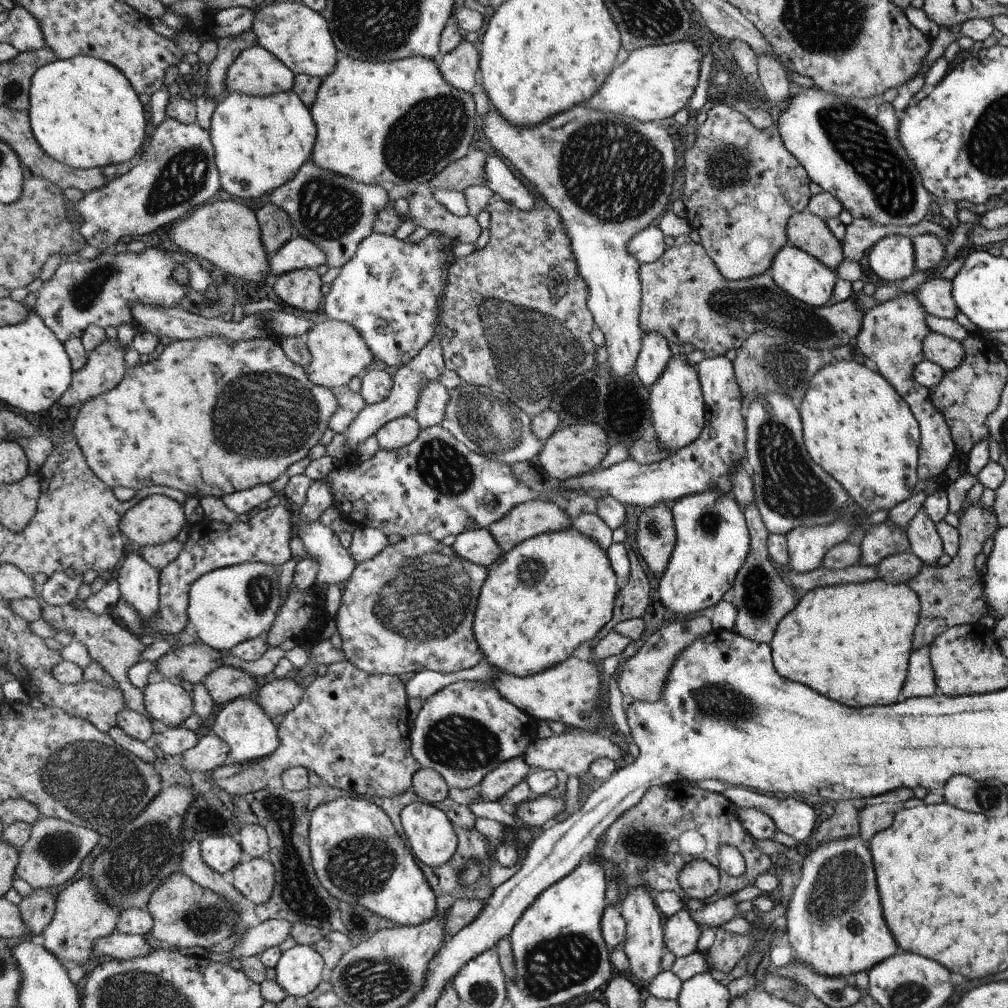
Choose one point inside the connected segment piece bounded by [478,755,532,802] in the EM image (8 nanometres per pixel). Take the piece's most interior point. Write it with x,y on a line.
501,780

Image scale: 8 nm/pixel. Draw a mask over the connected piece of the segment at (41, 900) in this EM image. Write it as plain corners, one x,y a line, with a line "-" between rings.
37,890
24,897
19,905
24,924
32,934
40,934
55,913
55,898
46,890

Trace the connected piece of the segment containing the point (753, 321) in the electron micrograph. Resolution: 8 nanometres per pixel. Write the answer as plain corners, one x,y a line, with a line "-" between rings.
688,235
675,238
675,244
653,263
643,263
642,277
642,329
644,333
661,332
669,344
691,343
695,349
704,350
706,358
725,355
729,350
737,350
756,331
779,336
787,341
807,345
810,348
830,350
846,346
862,330
864,312
858,310
853,297
830,306
813,307
791,293
784,292
774,279
764,272
746,280
729,281
719,271
715,261
707,255
707,249
697,244

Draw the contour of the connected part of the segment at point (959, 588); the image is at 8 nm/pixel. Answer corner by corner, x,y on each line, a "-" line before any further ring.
982,503
967,504
959,512
959,549
958,554
944,568
933,568
923,564
919,573
906,584
911,586
919,595
922,602
922,618
915,628
914,648
931,645
946,628
979,624
987,612
987,602
983,589
982,546
988,538
992,538
1000,528
997,514
993,506
986,508

